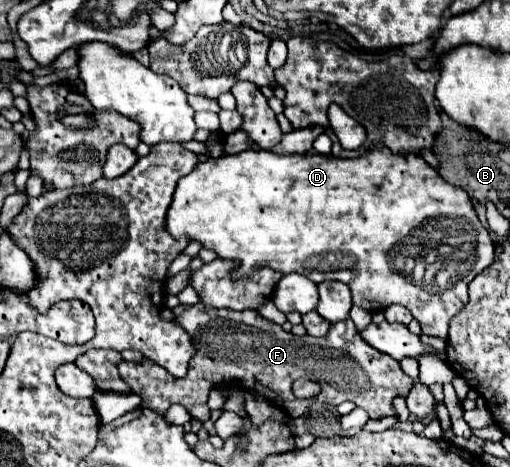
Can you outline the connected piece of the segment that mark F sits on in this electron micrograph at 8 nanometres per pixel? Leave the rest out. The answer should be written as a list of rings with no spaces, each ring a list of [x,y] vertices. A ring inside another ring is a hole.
[[[200,302],[180,304],[174,310],[178,310],[178,324],[190,332],[198,344],[198,352],[190,360],[188,374],[184,378],[168,376],[164,368],[150,360],[120,362],[118,366],[126,384],[134,380],[130,388],[142,396],[142,406],[152,408],[158,414],[164,414],[172,404],[182,404],[192,418],[206,422],[210,418],[210,408],[206,404],[210,388],[240,380],[240,388],[258,392],[278,408],[286,410],[292,418],[300,418],[306,414],[308,400],[294,398],[292,382],[306,376],[324,386],[320,402],[338,406],[344,400],[352,400],[356,406],[364,408],[370,418],[384,418],[396,416],[392,400],[396,396],[406,396],[412,388],[412,378],[402,372],[396,360],[382,356],[382,352],[370,348],[364,340],[358,340],[352,320],[332,324],[324,338],[312,338],[310,334],[294,336],[292,332],[284,332],[278,324],[264,320],[256,310],[236,312]],[[130,368],[134,368],[134,376],[130,376]],[[138,368],[142,368],[142,376],[138,376]]]

